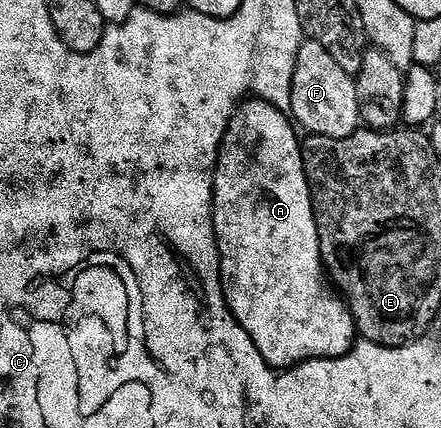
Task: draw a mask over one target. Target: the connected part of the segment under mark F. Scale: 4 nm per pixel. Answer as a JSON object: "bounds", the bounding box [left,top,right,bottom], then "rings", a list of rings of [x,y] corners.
{"bounds":[289,41,361,138],"rings":[[[305,41],[297,53],[289,115],[302,130],[304,127],[307,135],[345,138],[361,127],[355,80],[337,65],[337,61],[333,61],[333,57],[329,57],[329,52],[321,45]]]}

